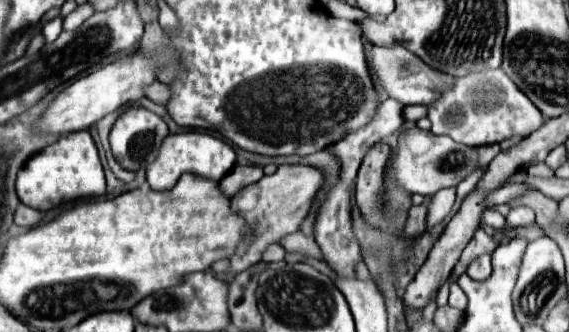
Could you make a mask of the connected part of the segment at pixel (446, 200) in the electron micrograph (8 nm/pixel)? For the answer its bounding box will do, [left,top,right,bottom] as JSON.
[427,187,455,229]

